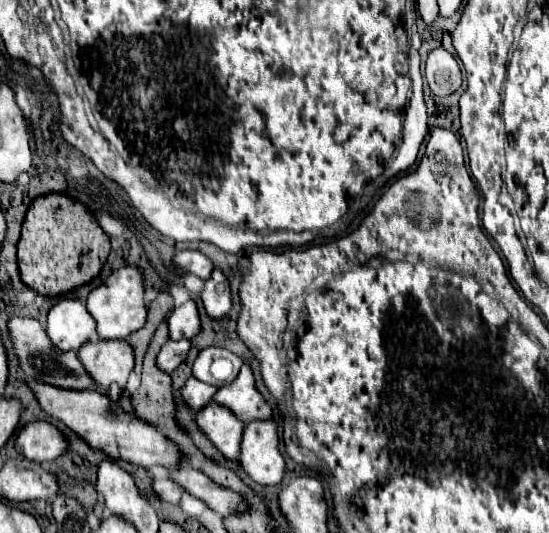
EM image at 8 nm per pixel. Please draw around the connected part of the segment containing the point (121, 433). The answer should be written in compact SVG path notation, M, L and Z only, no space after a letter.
M25 380L25 382L33 390L45 414L49 418L61 420L69 430L73 430L79 438L83 438L91 450L101 450L107 458L115 462L123 460L141 468L151 468L151 466L171 468L181 462L177 446L173 446L171 440L161 436L161 432L155 426L141 422L139 418L131 418L131 422L127 422L121 416L121 410L117 410L117 414L113 414L111 418L109 398L99 394L97 390L65 390L35 380Z

